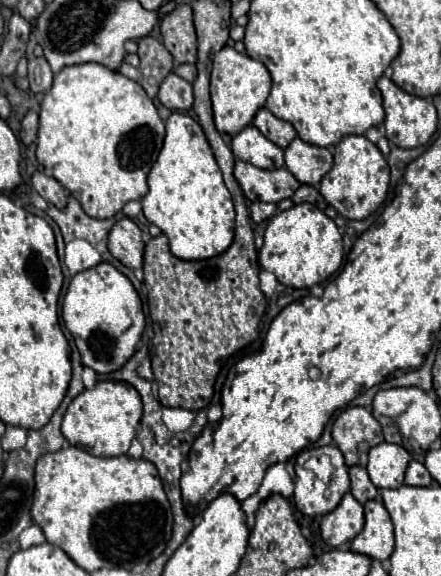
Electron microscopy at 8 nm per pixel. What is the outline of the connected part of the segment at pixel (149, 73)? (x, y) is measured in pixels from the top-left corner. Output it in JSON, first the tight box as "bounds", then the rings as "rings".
{"bounds":[119,36,173,98],"rings":[[[145,36],[137,40],[137,44],[139,44],[141,64],[137,68],[123,64],[119,72],[141,84],[143,90],[149,94],[149,98],[155,98],[159,92],[159,84],[167,78],[167,74],[173,72],[173,56],[153,36]]]}

